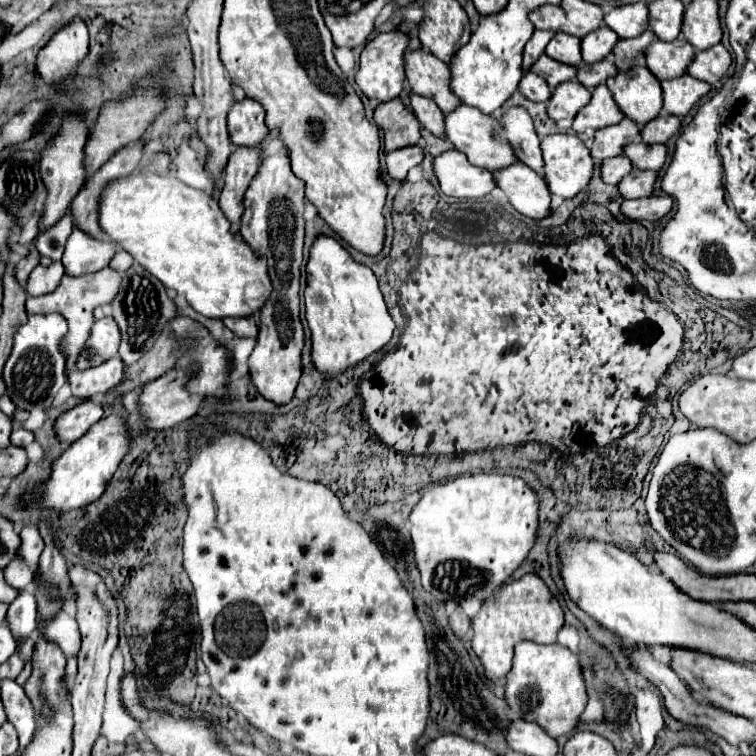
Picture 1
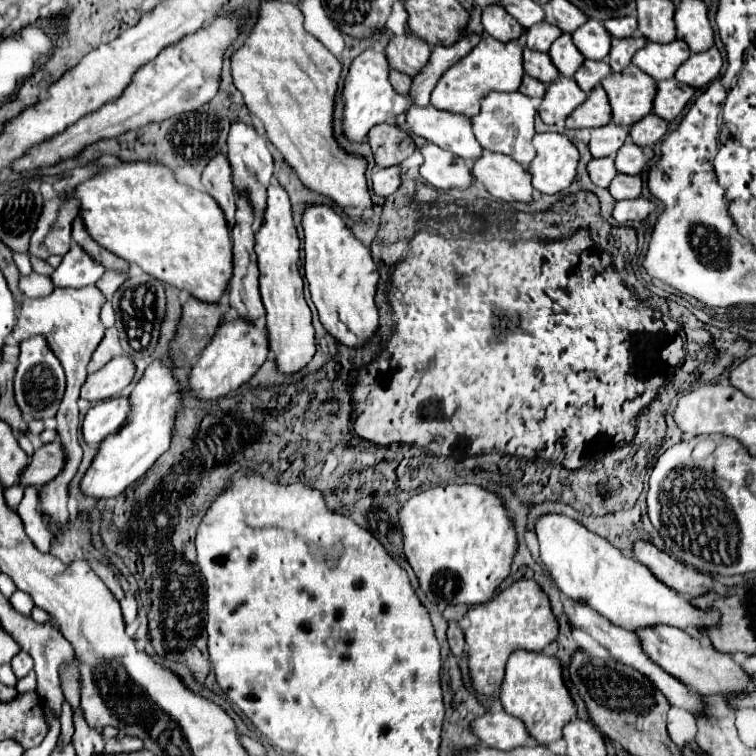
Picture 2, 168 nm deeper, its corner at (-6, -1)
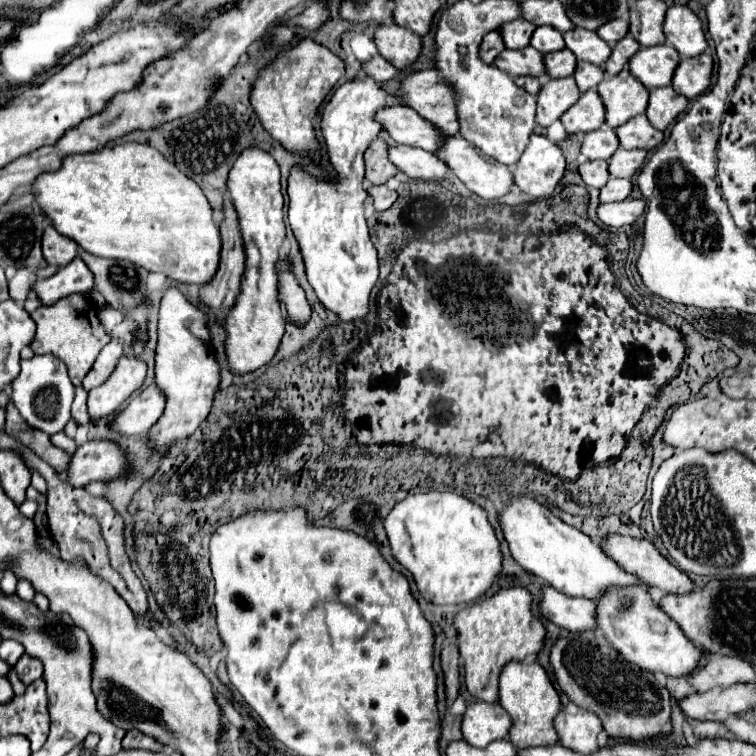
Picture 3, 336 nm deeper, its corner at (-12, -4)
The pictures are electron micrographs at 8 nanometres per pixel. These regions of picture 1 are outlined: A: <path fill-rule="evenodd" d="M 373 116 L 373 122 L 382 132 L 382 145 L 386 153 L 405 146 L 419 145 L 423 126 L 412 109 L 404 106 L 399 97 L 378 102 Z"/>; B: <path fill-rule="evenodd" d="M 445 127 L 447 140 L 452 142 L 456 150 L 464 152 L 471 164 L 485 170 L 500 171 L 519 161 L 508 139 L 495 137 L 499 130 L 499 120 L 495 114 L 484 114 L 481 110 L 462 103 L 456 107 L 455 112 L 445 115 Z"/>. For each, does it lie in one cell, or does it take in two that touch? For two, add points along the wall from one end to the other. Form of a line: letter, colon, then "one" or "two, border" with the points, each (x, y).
A: one
B: one

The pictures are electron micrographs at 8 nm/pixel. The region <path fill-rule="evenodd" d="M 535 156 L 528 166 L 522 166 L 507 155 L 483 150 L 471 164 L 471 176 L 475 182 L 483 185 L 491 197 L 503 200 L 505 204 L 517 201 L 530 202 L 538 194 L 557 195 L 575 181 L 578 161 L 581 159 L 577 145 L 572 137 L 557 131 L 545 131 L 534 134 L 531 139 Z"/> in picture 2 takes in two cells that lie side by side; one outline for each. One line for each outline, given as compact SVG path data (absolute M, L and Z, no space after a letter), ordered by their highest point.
M545 131L534 134L531 139L535 156L526 166L526 171L531 175L531 185L536 194L557 195L563 192L575 181L578 161L581 159L577 145L572 137L562 135L557 131Z
M483 150L471 164L471 176L491 197L505 204L530 202L536 195L526 167L501 153Z

